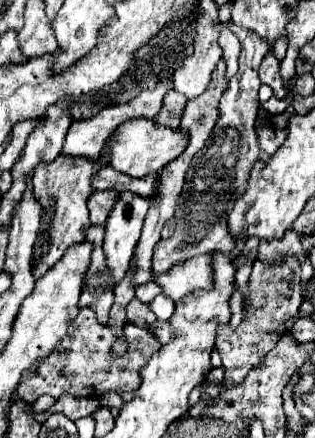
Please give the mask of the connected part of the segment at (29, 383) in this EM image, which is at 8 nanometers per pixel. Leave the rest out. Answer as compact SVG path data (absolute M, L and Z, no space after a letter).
M80 308L78 316L68 326L66 338L62 338L58 350L54 350L56 354L50 354L50 358L46 358L46 362L42 362L34 374L26 374L16 392L28 402L34 402L44 394L50 394L52 398L60 398L62 394L100 398L106 392L122 394L126 390L136 390L142 382L140 370L160 350L162 344L156 340L150 328L140 328L134 324L124 326L124 336L128 350L122 356L114 356L112 344L116 342L116 334L108 326L98 324L90 308Z

